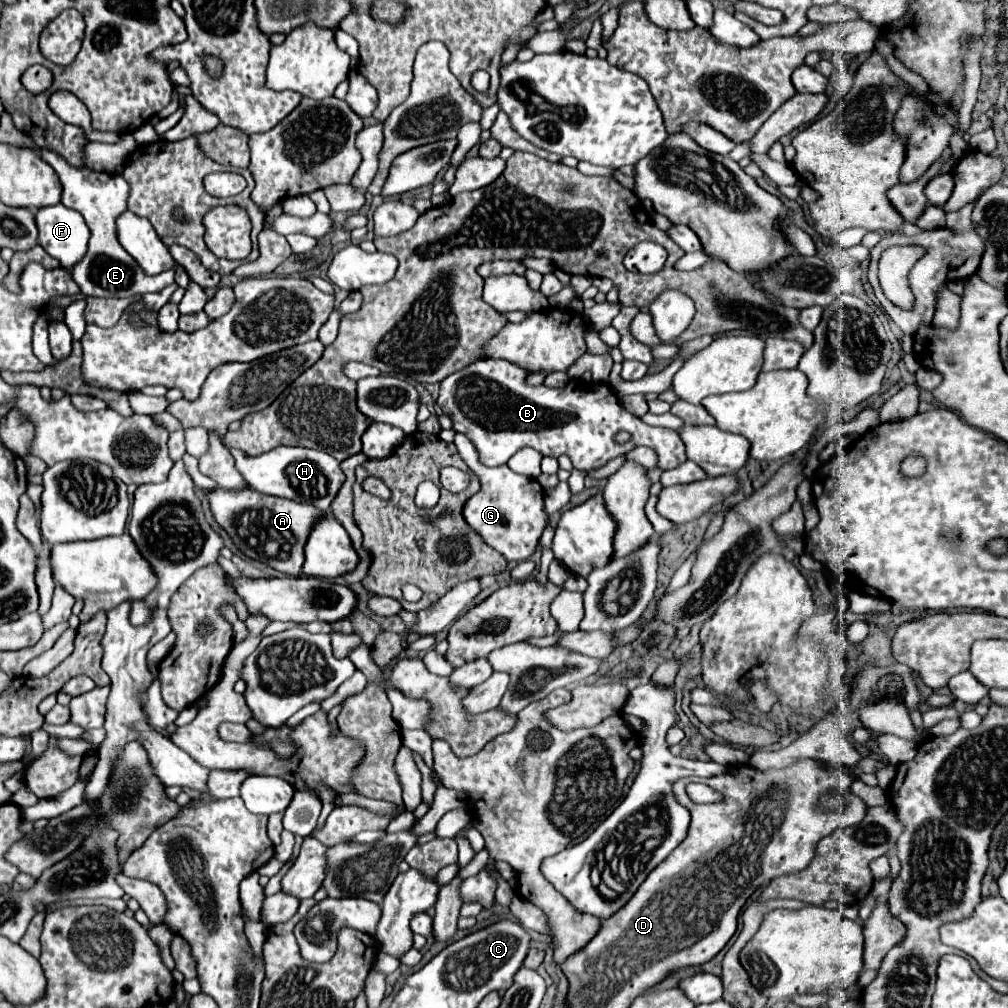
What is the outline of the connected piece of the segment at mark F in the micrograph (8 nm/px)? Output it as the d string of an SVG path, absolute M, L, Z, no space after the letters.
M63 204L37 212L39 244L57 258L63 268L73 268L87 252L89 228L81 214L67 210Z

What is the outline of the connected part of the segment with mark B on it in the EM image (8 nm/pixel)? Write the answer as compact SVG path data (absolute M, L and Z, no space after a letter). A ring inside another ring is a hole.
M487 358L487 360L473 362L465 368L461 368L459 372L453 372L441 380L437 404L441 406L441 410L447 416L451 416L453 428L457 432L467 434L471 438L471 442L475 442L475 448L479 450L479 458L485 466L507 464L507 460L525 446L535 448L537 452L541 452L545 456L555 456L555 458L561 454L567 454L571 458L573 466L579 470L585 470L585 472L605 466L611 458L625 454L625 452L633 450L635 446L653 448L659 454L659 468L663 468L663 470L675 468L687 460L685 444L679 438L677 430L647 426L641 418L633 416L619 404L619 400L609 384L585 382L585 380L577 378L577 380L569 380L563 388L547 388L543 384L529 386L525 382L525 378L527 378L527 370L521 368L519 364L509 362L509 360ZM619 430L629 432L631 440L625 444L617 444L615 436L619 434Z

